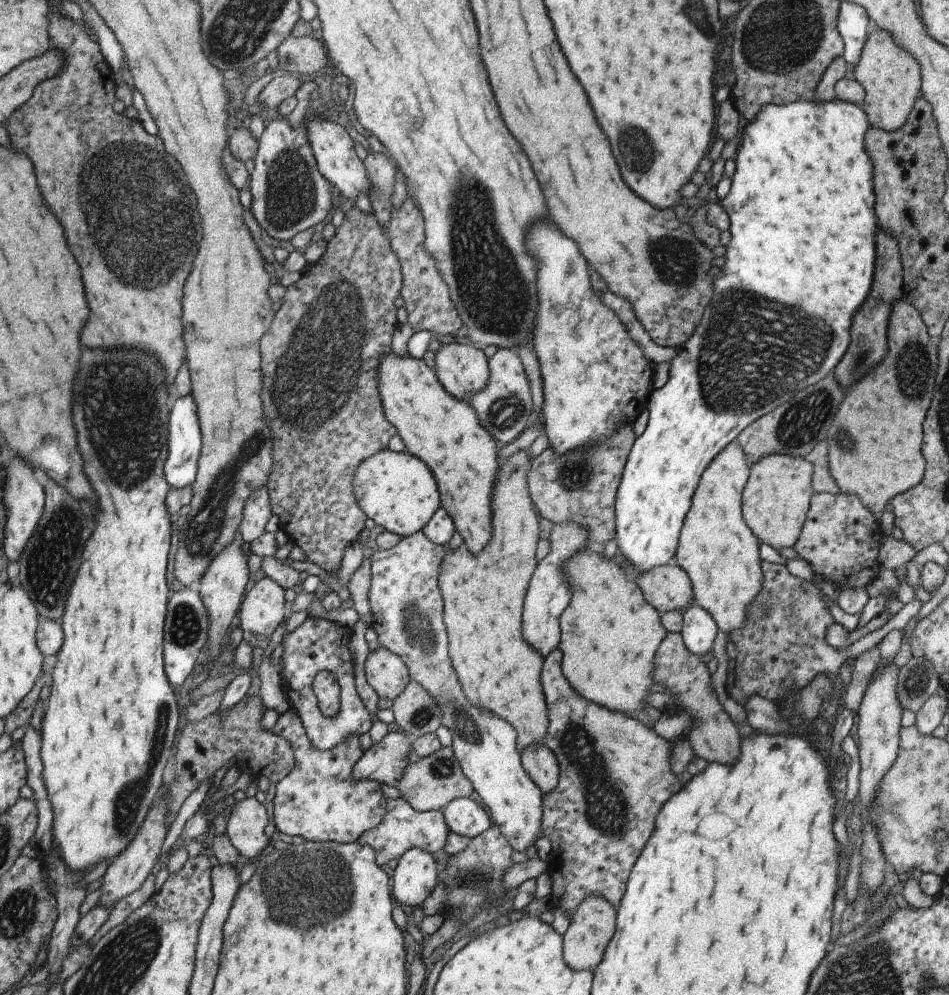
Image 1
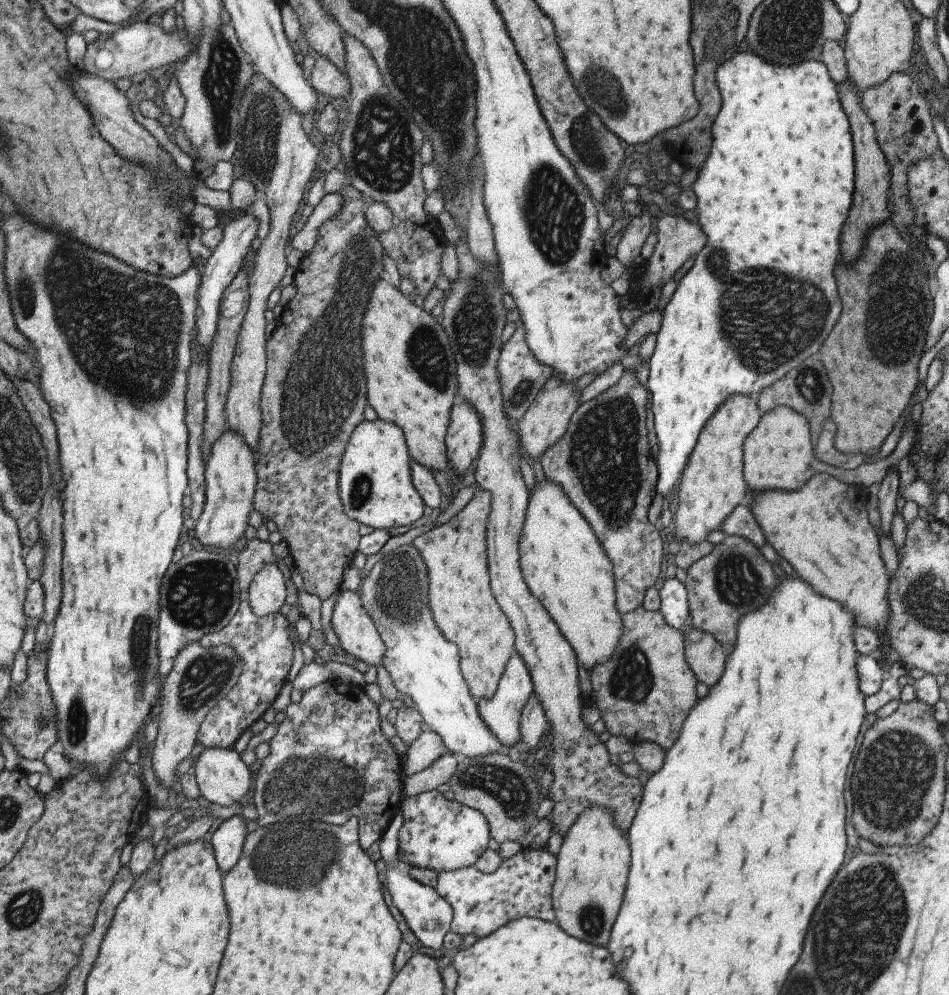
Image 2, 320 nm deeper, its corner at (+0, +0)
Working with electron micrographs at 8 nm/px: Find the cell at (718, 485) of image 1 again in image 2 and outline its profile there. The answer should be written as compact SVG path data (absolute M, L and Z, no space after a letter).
M733 394L727 398L727 402L722 402L717 410L712 414L706 424L702 426L696 438L694 449L691 449L690 456L686 460L680 479L678 480L675 492L677 493L677 509L675 512L675 537L685 538L687 542L699 542L704 540L707 531L717 529L722 525L725 517L737 506L739 502L744 502L744 494L747 492L745 481L742 477L742 442L748 432L755 428L761 415L761 410L755 406L755 402L743 394Z

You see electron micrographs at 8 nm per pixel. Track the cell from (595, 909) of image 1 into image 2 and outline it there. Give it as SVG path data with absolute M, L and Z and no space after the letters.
M593 805L585 809L570 824L562 836L554 868L552 886L552 907L555 910L556 925L565 934L584 940L592 945L605 946L609 940L609 928L615 920L621 898L626 887L626 878L630 867L630 850L627 834L623 834L614 818L603 805Z

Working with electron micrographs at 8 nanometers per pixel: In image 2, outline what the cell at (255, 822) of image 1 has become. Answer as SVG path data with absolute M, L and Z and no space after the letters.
M204 748L191 766L199 794L216 805L239 800L249 784L249 772L233 748Z

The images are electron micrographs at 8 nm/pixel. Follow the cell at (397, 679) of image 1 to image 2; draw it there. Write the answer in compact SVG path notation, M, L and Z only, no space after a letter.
M338 588L337 597L333 604L331 618L329 618L331 630L339 640L340 647L350 653L355 660L371 666L380 664L384 646L379 633L374 627L373 621L362 607L360 598L353 591Z

